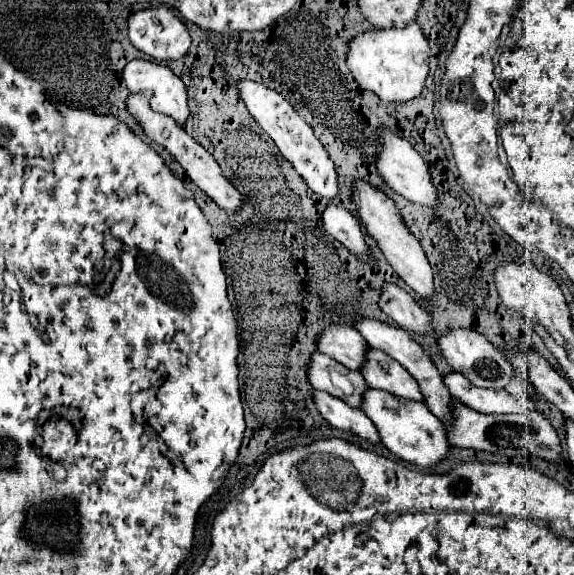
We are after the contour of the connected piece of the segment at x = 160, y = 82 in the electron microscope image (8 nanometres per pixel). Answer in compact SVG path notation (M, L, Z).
M134 59L124 67L124 81L132 93L150 91L152 111L170 115L180 127L184 127L190 111L186 101L186 87L180 77L172 73L170 67Z

